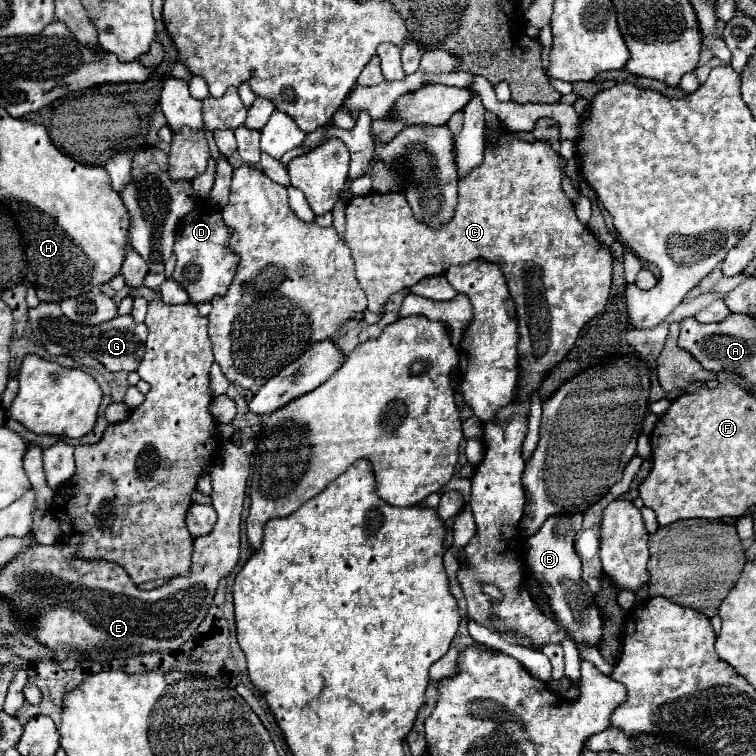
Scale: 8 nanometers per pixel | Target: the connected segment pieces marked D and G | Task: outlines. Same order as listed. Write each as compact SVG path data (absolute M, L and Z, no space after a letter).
M193 208L187 216L183 216L177 234L175 234L175 248L173 254L177 256L177 266L173 272L173 280L179 282L187 292L193 304L209 302L213 296L223 296L227 292L237 268L239 256L229 248L233 230L223 222L221 210L215 208Z
M41 302L37 308L29 310L29 322L37 340L43 342L47 352L51 354L71 354L71 356L89 356L99 360L107 370L117 372L133 372L139 366L139 360L145 354L147 326L135 324L131 316L117 316L111 322L103 322L99 326L79 326L67 320L57 302Z

